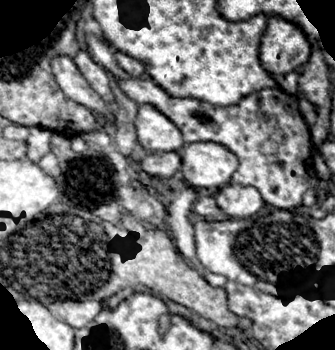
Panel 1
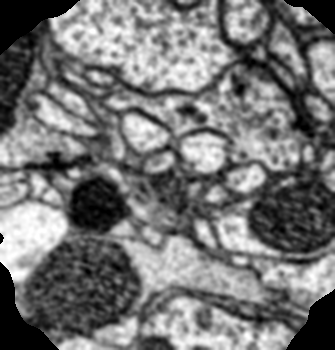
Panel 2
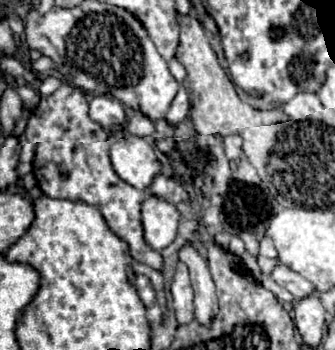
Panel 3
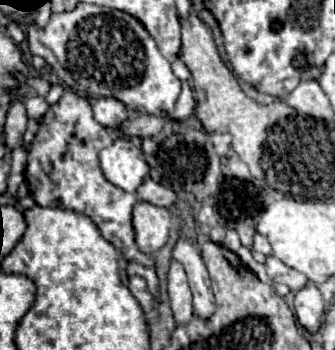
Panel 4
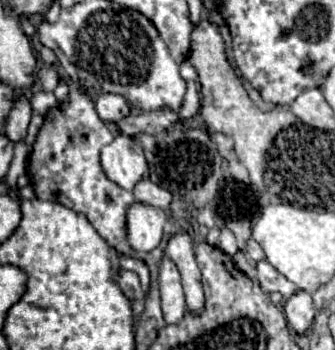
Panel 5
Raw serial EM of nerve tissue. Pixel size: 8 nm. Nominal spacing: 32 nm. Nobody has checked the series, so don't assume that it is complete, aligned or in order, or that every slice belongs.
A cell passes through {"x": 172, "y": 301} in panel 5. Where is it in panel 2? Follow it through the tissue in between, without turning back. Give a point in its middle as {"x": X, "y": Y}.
{"x": 73, "y": 102}

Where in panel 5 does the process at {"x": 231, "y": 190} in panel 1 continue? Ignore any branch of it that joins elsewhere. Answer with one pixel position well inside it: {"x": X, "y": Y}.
{"x": 111, "y": 108}

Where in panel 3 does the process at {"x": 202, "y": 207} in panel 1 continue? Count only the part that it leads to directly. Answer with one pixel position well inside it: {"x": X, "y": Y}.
{"x": 141, "y": 127}

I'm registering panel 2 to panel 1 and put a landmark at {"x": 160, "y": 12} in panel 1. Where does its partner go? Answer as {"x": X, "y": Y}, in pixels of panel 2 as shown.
{"x": 114, "y": 21}

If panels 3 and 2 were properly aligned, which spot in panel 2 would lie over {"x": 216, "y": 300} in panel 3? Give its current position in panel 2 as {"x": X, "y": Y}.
{"x": 46, "y": 123}

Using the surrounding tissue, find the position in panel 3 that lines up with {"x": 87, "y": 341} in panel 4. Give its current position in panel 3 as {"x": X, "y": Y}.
{"x": 86, "y": 335}

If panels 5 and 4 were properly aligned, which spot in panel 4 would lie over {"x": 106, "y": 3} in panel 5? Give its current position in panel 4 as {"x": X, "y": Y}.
{"x": 95, "y": 7}

